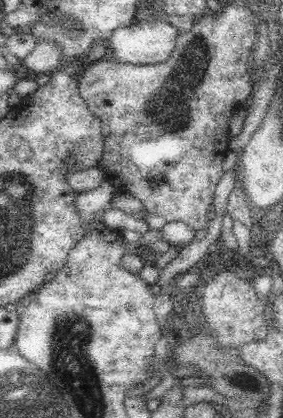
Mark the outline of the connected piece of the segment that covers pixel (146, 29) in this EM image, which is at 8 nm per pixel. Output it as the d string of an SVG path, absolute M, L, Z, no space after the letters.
M161 20L132 23L110 35L109 59L134 65L160 64L172 55L178 34L172 24Z

